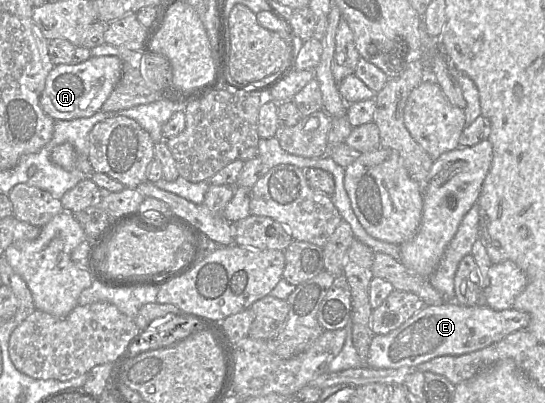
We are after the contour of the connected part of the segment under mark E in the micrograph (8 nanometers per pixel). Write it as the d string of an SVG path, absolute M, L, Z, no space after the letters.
M456 301L427 305L400 327L385 335L374 335L367 358L367 366L375 369L416 366L435 357L462 355L495 343L505 336L526 329L529 314L509 308L494 310L487 306L463 306Z

